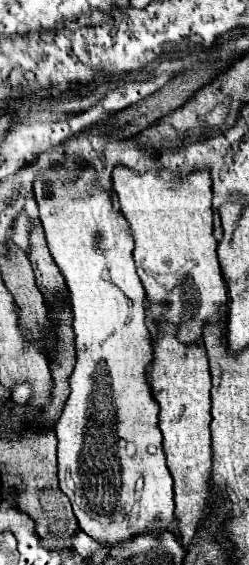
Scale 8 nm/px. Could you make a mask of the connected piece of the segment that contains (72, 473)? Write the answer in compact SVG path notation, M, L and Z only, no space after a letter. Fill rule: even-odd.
M62 168L40 170L34 182L48 248L70 290L70 306L74 312L72 328L76 334L76 366L70 376L70 396L56 422L58 478L62 492L70 498L78 526L94 540L114 544L136 534L172 530L174 482L166 466L162 432L158 428L160 406L148 382L154 348L152 334L146 326L146 290L132 258L134 246L130 230L126 230L126 220L116 204L116 196L108 196L104 190L94 186L92 168L82 170L78 182L64 182L66 172Z

